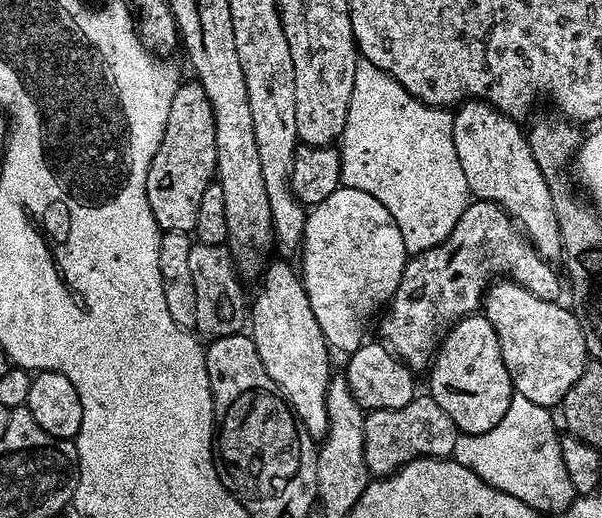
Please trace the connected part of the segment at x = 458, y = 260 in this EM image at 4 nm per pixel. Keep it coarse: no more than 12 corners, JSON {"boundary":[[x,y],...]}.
{"boundary":[[471,200],[407,260],[381,340],[425,370],[495,279],[561,302],[514,218]]}

